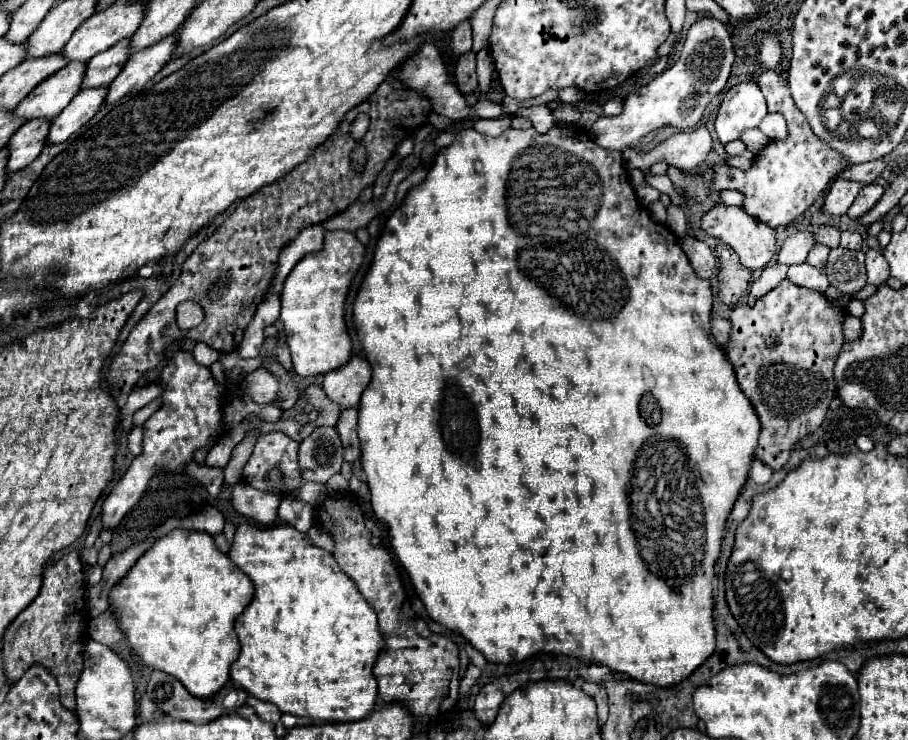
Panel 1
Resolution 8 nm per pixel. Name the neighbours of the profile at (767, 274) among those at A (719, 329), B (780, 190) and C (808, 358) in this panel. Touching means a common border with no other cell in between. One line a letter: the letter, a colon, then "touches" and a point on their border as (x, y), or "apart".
A: apart
B: apart
C: touches (773, 288)

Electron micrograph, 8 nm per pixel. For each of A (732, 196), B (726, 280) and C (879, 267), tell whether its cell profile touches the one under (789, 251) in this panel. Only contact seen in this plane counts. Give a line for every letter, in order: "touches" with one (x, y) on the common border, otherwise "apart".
A: apart
B: apart
C: apart

